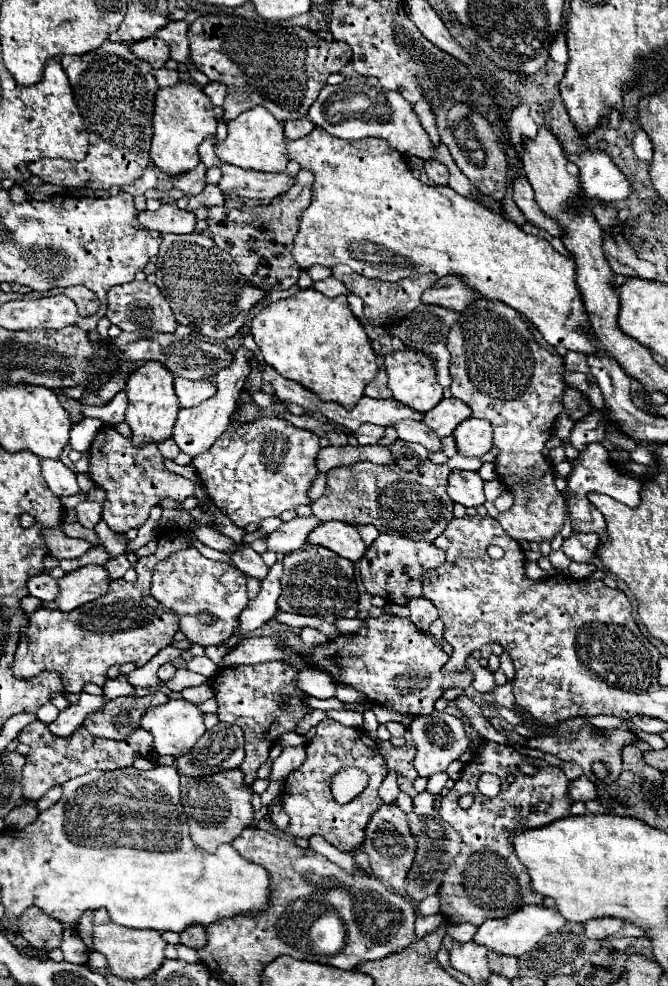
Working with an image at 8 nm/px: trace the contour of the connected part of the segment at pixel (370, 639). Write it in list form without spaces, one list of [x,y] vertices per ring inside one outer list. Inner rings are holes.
[[[382,614],[380,618],[366,618],[368,634],[366,636],[338,636],[324,646],[306,646],[300,636],[280,634],[268,638],[248,638],[242,640],[230,654],[224,656],[226,666],[238,664],[256,664],[282,660],[286,654],[304,656],[306,662],[318,670],[328,672],[336,682],[344,686],[356,688],[360,694],[368,696],[370,702],[396,710],[400,714],[426,716],[434,710],[434,702],[454,686],[468,688],[474,680],[470,670],[462,670],[456,674],[444,674],[442,666],[448,662],[448,654],[424,632],[420,632],[408,618],[398,618],[390,614]],[[284,640],[290,648],[280,650],[274,642]]]

